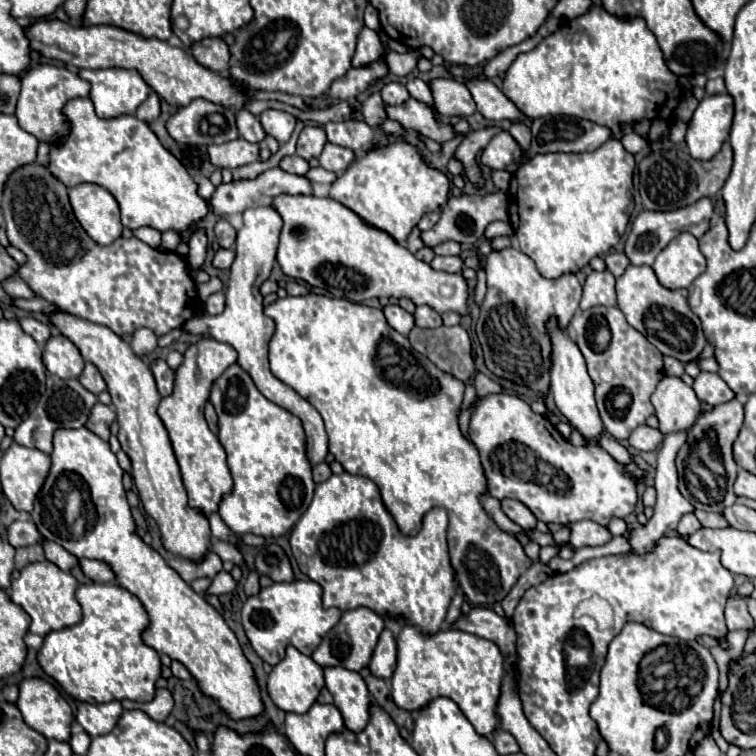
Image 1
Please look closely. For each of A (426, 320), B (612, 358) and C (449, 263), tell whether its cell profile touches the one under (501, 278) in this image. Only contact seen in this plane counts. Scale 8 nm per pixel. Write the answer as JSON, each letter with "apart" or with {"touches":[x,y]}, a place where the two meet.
{"A":"apart","B":{"touches":[572,317]},"C":"apart"}

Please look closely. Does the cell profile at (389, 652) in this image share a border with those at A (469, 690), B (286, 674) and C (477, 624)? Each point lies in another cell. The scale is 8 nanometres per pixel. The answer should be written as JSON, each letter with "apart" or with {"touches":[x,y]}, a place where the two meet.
{"A":{"touches":[396,657]},"B":"apart","C":"apart"}

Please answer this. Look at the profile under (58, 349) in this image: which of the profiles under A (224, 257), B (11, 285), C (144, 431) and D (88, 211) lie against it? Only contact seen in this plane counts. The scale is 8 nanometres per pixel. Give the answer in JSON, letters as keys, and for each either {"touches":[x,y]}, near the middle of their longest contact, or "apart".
{"A":"apart","B":"apart","C":{"touches":[71,341]},"D":"apart"}

